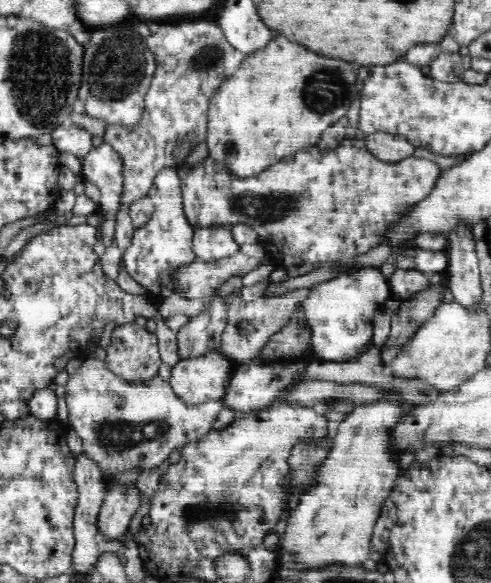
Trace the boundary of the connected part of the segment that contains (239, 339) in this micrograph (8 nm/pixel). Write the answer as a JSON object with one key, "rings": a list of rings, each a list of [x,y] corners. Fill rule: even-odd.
{"rings":[[[235,273],[219,286],[220,297],[232,297],[228,301],[229,311],[227,311],[225,331],[221,334],[220,351],[233,362],[234,366],[246,364],[257,357],[257,353],[263,349],[269,338],[287,323],[295,305],[303,302],[313,289],[313,285],[305,285],[305,287],[297,287],[281,296],[261,297],[243,303],[241,300],[242,281],[243,274]]]}

